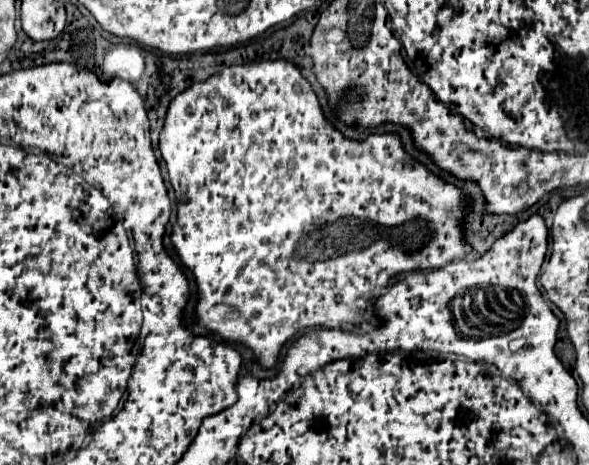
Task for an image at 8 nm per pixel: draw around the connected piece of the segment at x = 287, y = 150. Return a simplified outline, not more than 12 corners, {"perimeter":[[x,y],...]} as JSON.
{"perimeter":[[286,59],[168,107],[198,325],[264,369],[472,251]]}

